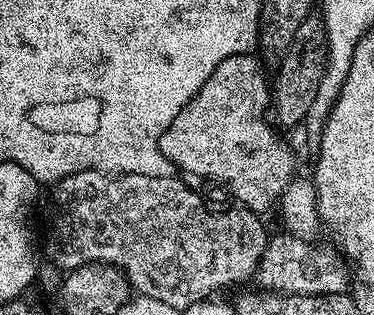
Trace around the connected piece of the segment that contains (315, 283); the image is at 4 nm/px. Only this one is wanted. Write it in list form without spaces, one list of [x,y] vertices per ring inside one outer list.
[[[284,231],[277,233],[268,238],[267,247],[259,259],[257,280],[259,279],[263,286],[260,288],[264,292],[285,295],[342,295],[348,290],[352,272],[334,246],[315,245]]]

